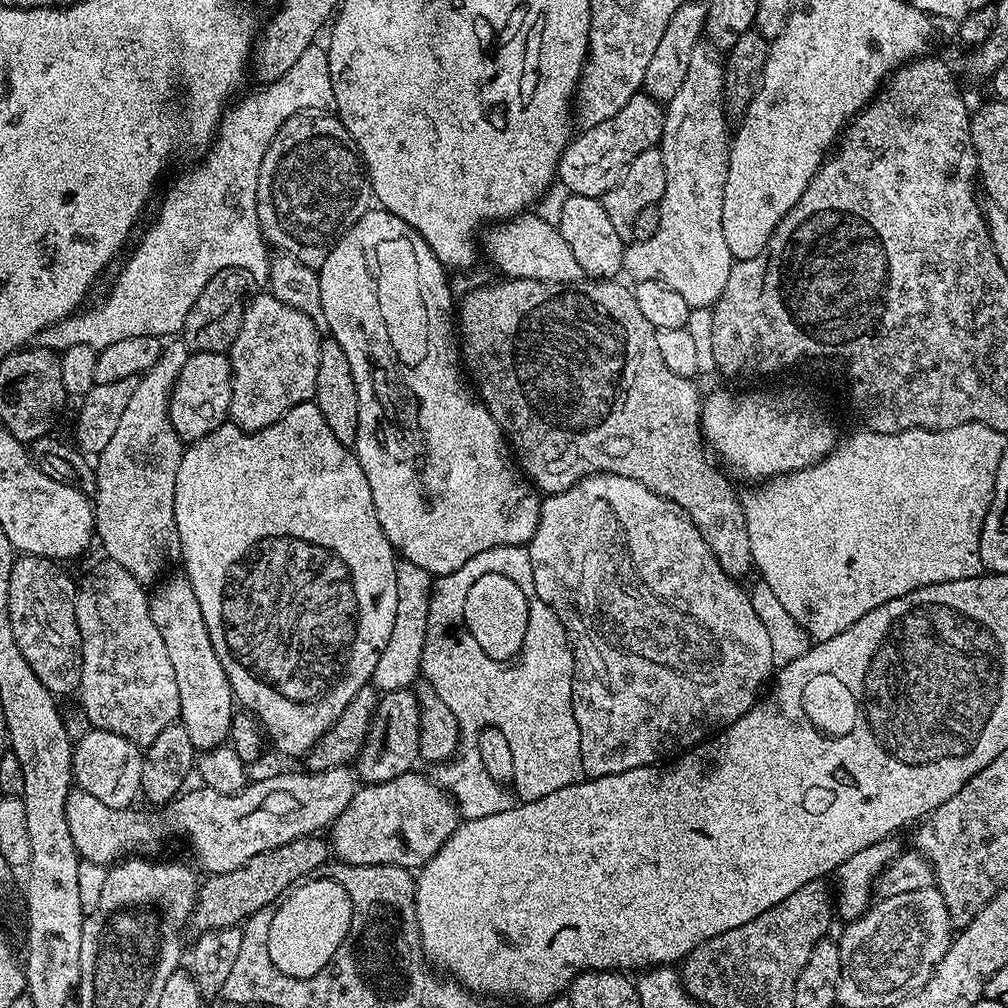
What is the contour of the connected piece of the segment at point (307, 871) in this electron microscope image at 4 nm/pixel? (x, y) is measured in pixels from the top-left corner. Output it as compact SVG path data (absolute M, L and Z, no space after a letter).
M319 835L299 836L274 850L266 850L262 854L254 854L250 862L246 862L238 870L218 872L207 877L208 881L201 883L198 888L198 899L192 910L190 928L193 933L209 932L219 928L234 928L248 919L264 906L273 906L291 889L305 878L319 873L330 860L330 844L327 839L319 840Z

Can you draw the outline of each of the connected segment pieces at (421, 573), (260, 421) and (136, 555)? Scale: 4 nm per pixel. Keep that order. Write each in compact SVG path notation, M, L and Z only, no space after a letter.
M402 560L397 563L396 582L398 584L398 610L394 626L390 632L382 657L372 674L371 683L381 693L396 692L398 689L409 689L419 677L422 646L425 645L426 621L429 613L429 598L434 578L420 566Z
M271 294L253 295L249 299L238 330L230 349L232 362L232 397L228 407L231 423L237 424L245 432L257 432L270 426L280 416L299 404L309 403L316 395L318 382L318 350L322 339L321 329L294 306L286 305Z
M182 338L169 339L161 347L154 366L137 379L133 397L94 466L97 539L102 540L109 559L118 562L143 584L155 581L166 566L181 559L181 539L174 518L174 486L185 447L170 422L169 402L189 355Z

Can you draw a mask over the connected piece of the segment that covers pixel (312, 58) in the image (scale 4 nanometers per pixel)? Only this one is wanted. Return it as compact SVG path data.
M313 42L302 54L302 58L298 58L298 62L294 62L294 66L290 66L290 70L282 74L282 78L260 91L264 92L256 92L253 96L246 97L241 104L233 103L220 117L220 126L207 149L208 157L193 172L186 173L165 194L156 221L149 226L144 241L133 250L132 257L125 262L120 277L113 282L112 289L108 292L108 297L90 312L60 320L50 329L50 347L53 352L65 352L70 350L70 346L90 346L99 350L111 346L113 342L122 342L122 338L175 337L183 333L186 314L190 314L198 294L202 294L206 282L210 282L210 278L214 278L218 270L240 268L248 273L255 283L256 280L262 286L269 283L270 248L258 226L258 218L262 215L262 158L266 158L266 150L270 142L274 142L274 134L278 134L286 118L299 112L332 112L335 109L327 47L320 45L319 48L319 43Z

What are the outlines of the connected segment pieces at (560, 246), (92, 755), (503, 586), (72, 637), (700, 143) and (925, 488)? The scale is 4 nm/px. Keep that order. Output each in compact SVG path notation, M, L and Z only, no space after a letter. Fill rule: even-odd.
M521 214L510 220L496 222L483 233L482 252L496 268L504 271L505 277L513 280L550 280L553 284L578 284L585 279L574 250L562 238L559 227L540 216Z
M92 728L75 741L72 750L72 778L75 787L94 794L98 802L115 808L132 808L141 795L142 762L141 749L113 732Z
M485 574L482 580L472 583L470 591L466 593L466 614L474 626L470 635L491 660L510 662L512 650L518 646L522 636L526 635L535 599L525 588L520 588L520 584L514 584L511 578L504 578L500 574Z
M25 556L13 559L10 570L10 630L14 630L14 642L18 642L18 650L22 650L22 658L30 662L30 670L38 674L38 682L46 686L52 695L63 698L77 691L82 682L82 638L76 621L77 581L71 580L63 572L61 565L44 556Z
M697 42L694 46L694 54L690 58L690 67L686 70L686 79L683 80L682 86L678 89L678 94L674 94L672 100L667 101L664 110L664 129L662 130L662 138L659 142L659 150L662 154L662 166L666 166L666 190L660 199L660 219L658 230L650 238L645 240L637 240L629 243L624 250L624 267L625 273L629 272L633 276L633 281L653 280L654 282L662 282L674 290L677 294L682 294L682 298L686 298L689 309L694 308L712 308L716 300L722 294L722 290L726 290L726 278L730 278L730 270L733 266L732 255L730 254L730 246L726 246L726 234L722 234L722 198L726 190L726 174L728 173L728 149L730 147L730 125L724 116L724 66L722 56L717 49L713 48L707 42Z
M963 424L962 426L954 426L946 430L938 430L931 432L925 428L911 428L905 432L895 432L894 434L886 434L885 432L869 432L867 430L859 430L853 434L849 440L841 439L836 447L824 456L816 464L812 464L808 468L803 468L797 472L788 472L784 476L773 476L771 480L763 481L753 492L744 492L742 499L744 502L744 513L746 514L746 530L750 530L750 550L752 551L752 563L755 571L760 571L760 576L764 582L758 583L753 589L751 588L749 596L751 598L751 606L754 608L756 615L760 614L760 604L778 604L782 602L780 608L785 608L788 613L788 620L794 618L794 622L798 622L798 626L802 626L808 631L809 637L813 641L829 640L834 638L834 634L842 634L842 630L846 630L850 626L854 626L854 622L858 622L858 618L862 618L862 614L870 614L870 610L874 610L878 606L882 606L882 602L890 602L894 598L902 598L906 594L910 594L914 590L918 590L922 586L930 586L931 584L941 584L942 582L954 582L962 578L974 578L981 575L985 571L984 564L980 560L980 531L984 525L984 519L988 513L988 507L992 504L992 495L994 494L994 482L998 474L998 462L1002 458L1002 450L1006 446L1005 433L994 430L990 426L982 426L981 424Z

